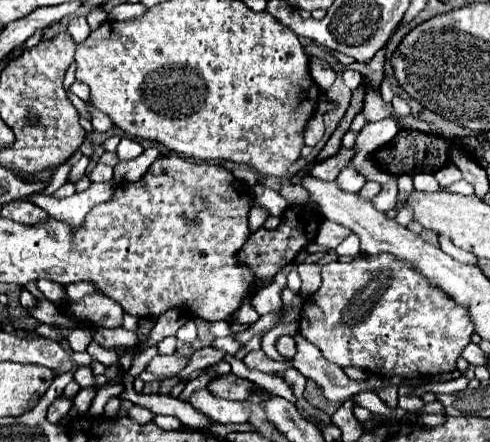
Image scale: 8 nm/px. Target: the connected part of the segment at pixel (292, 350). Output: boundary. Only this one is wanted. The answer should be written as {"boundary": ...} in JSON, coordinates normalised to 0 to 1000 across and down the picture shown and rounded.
{"boundary":[[[576,760],[563,776],[565,794],[584,810],[596,810],[604,801],[604,776],[594,760]]]}

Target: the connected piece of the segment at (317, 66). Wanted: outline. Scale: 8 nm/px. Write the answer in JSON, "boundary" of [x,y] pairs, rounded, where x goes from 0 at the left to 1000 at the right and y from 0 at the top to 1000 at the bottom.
{"boundary":[[[645,129],[633,133],[633,165],[637,165],[645,192],[649,192],[653,201],[661,201],[661,206],[665,206],[665,201],[682,188],[682,179],[686,179],[686,165],[673,156],[673,147],[669,147],[665,138],[657,138],[657,133],[645,133]]]}

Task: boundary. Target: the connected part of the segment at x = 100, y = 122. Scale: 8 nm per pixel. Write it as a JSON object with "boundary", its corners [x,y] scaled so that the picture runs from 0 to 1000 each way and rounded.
{"boundary":[[[180,238],[180,251],[188,256],[188,283],[192,283],[192,292],[196,292],[196,296],[212,301],[212,296],[224,296],[224,292],[233,287],[229,269],[224,269],[216,256],[200,251],[200,247],[196,247],[196,242],[188,242],[188,238]]]}

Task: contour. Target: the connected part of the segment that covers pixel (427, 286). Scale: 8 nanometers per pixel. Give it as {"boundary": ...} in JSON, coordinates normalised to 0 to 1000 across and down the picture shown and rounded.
{"boundary":[[[796,572],[657,600],[657,645],[629,690],[645,690],[657,717],[616,717],[612,758],[641,776],[669,817],[727,826],[780,853],[922,844],[967,753],[955,695],[910,672],[849,604]]]}

